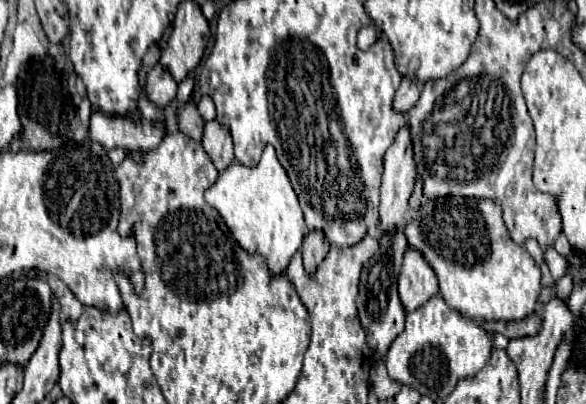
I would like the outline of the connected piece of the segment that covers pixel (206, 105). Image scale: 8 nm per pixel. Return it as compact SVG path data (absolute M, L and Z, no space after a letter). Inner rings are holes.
M202 96L202 100L198 102L198 110L200 110L200 114L202 114L202 118L206 122L216 118L216 108L214 108L214 104L212 104L212 100L208 96Z

